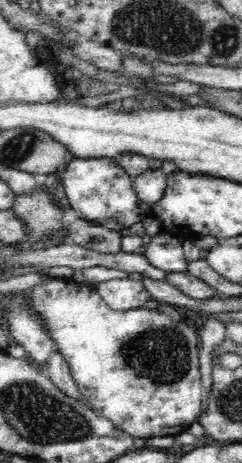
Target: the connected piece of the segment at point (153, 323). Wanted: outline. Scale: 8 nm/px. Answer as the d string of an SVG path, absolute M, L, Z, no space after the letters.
M52 278L26 289L26 292L29 292L33 312L45 320L55 348L69 364L75 386L82 391L87 404L110 420L118 430L145 440L151 436L176 437L197 421L201 412L202 390L197 353L200 340L195 328L183 320L175 322L158 309L112 310L94 286L72 279Z

